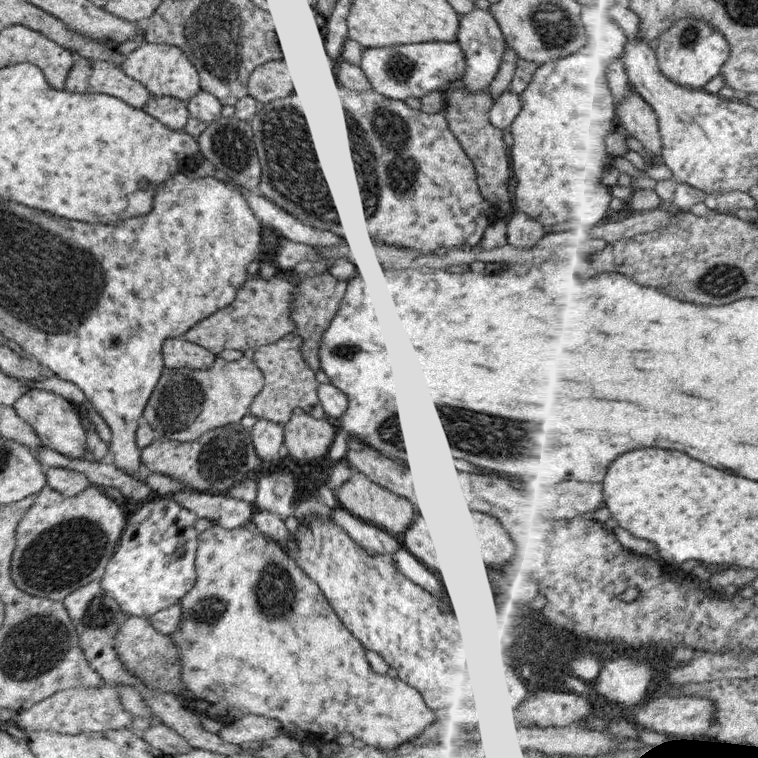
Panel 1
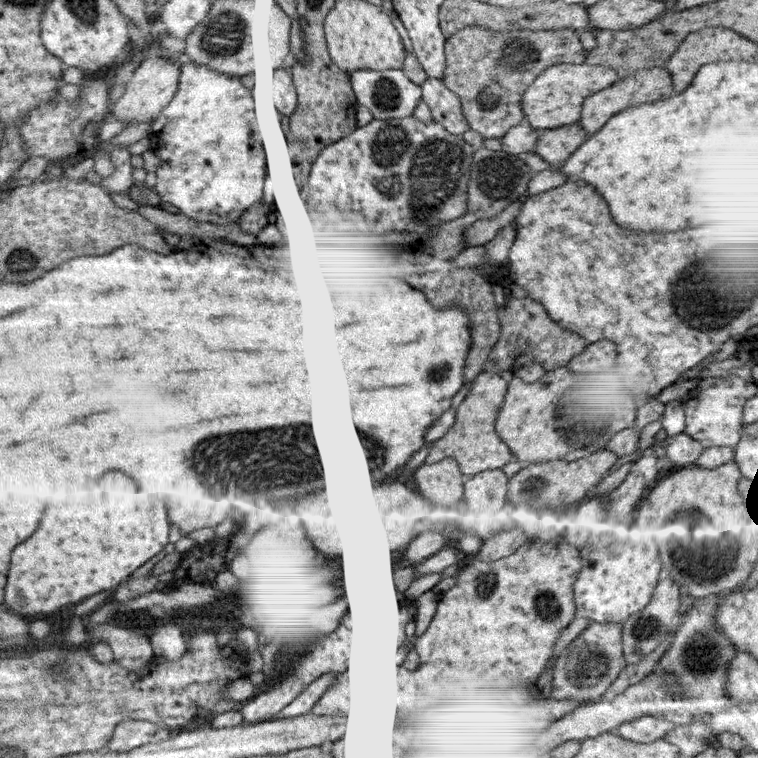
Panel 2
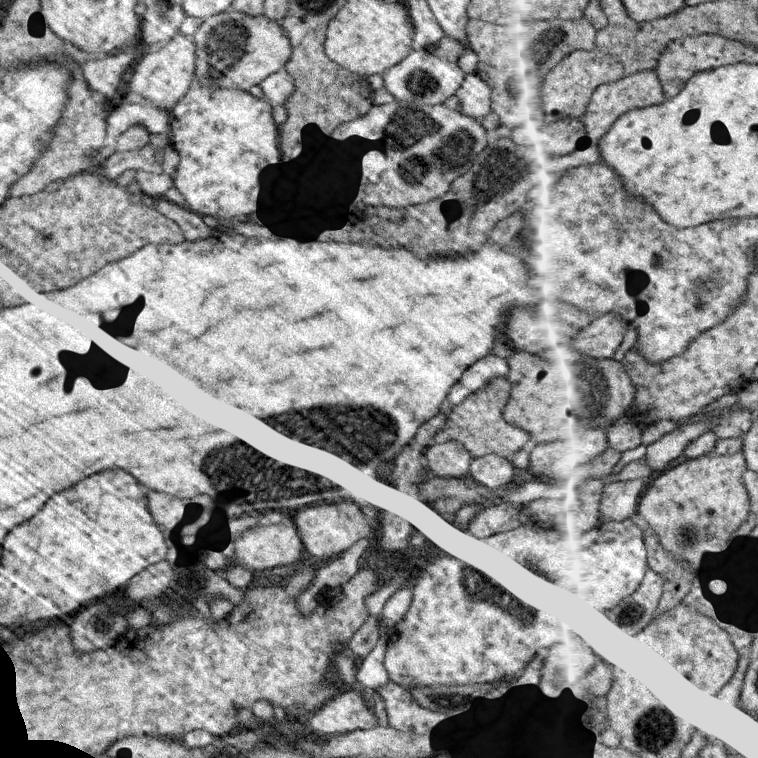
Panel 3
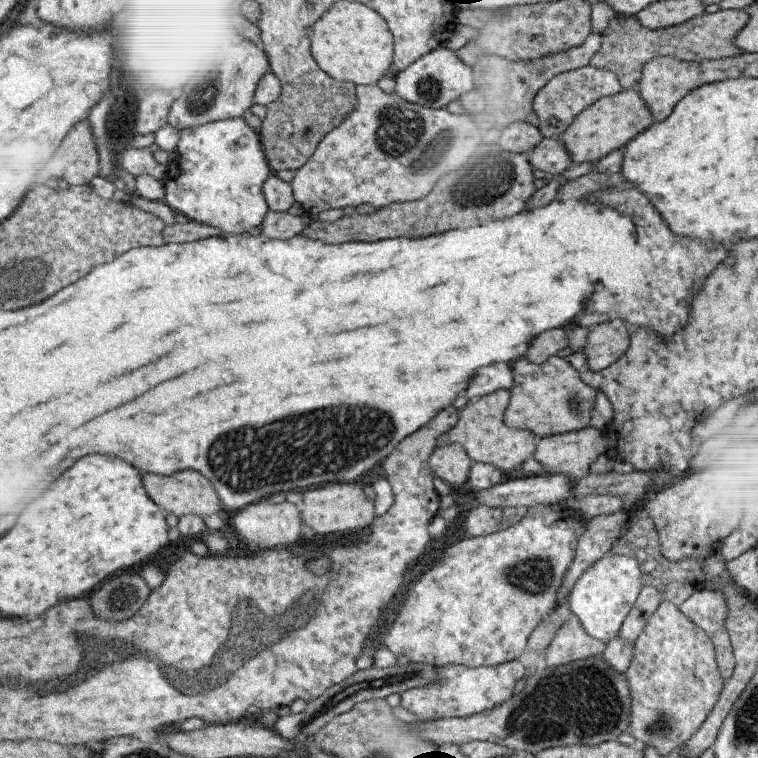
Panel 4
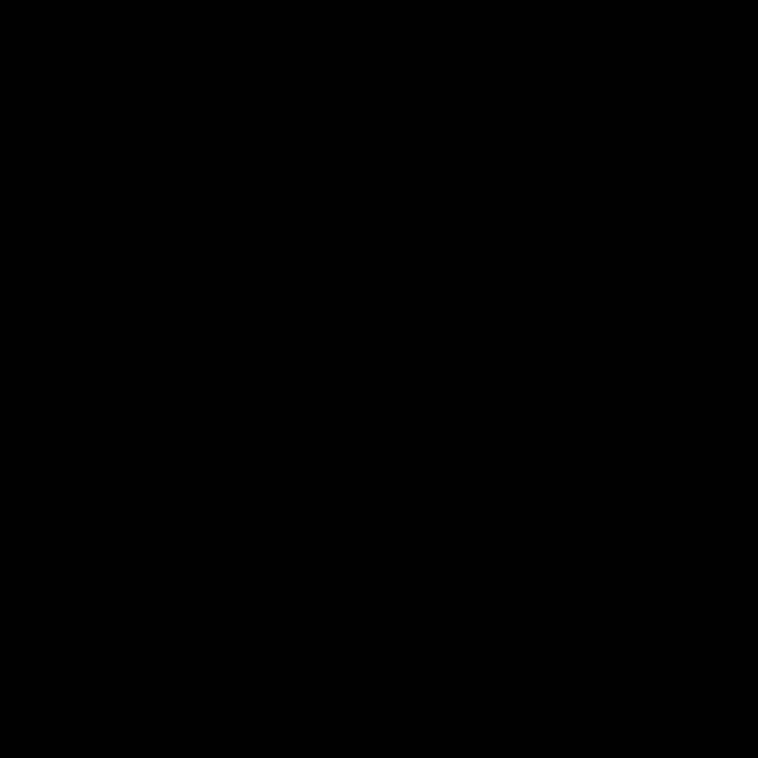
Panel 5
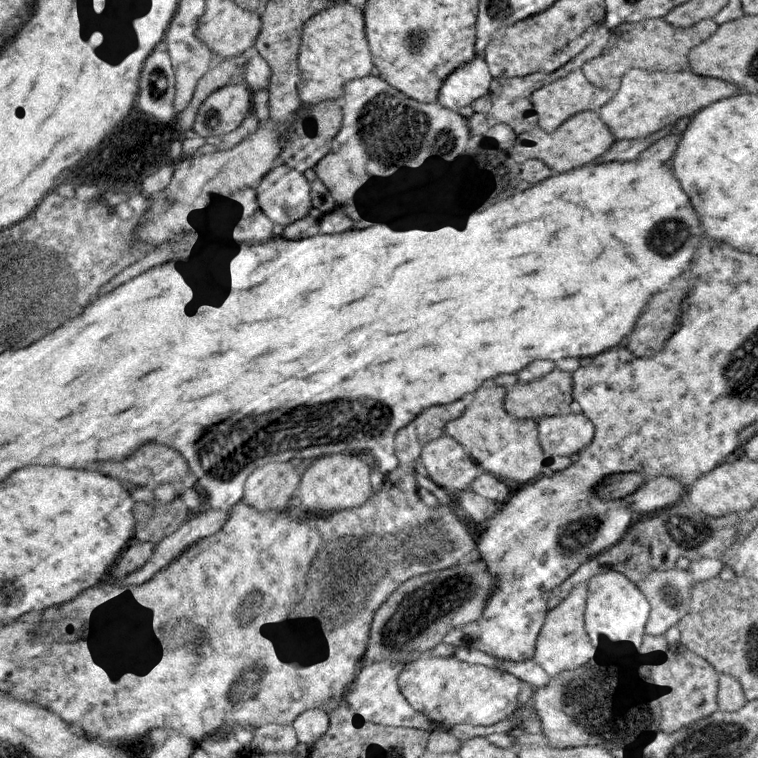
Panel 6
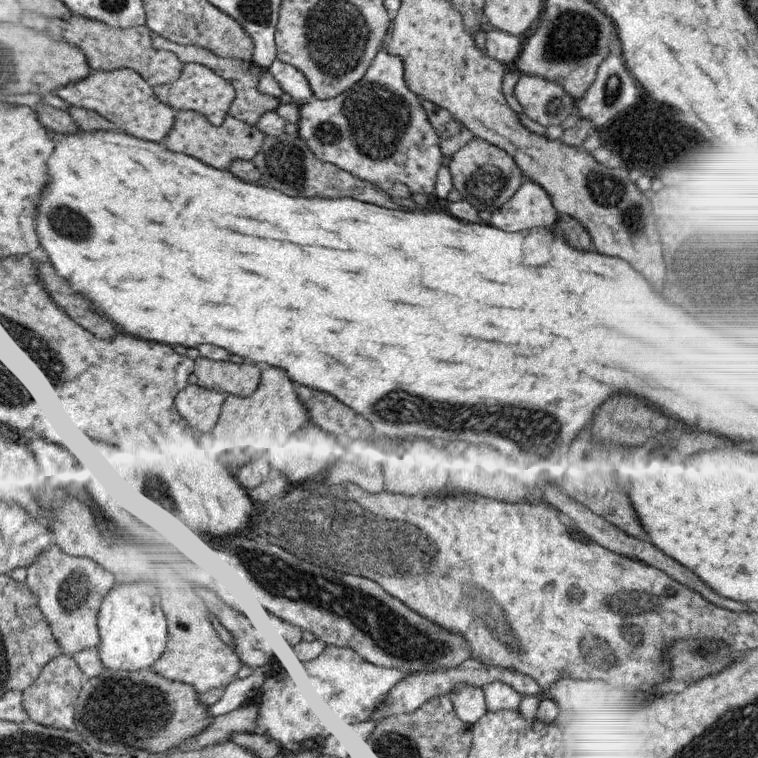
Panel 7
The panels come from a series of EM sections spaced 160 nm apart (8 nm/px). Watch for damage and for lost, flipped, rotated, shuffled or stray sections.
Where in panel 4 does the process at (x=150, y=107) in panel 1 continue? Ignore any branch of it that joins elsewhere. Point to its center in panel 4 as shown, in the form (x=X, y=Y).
(x=551, y=157)

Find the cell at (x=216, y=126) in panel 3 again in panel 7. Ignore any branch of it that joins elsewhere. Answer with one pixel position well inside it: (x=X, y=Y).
(x=530, y=206)

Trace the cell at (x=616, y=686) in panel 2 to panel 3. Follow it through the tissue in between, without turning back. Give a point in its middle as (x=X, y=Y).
(x=677, y=576)

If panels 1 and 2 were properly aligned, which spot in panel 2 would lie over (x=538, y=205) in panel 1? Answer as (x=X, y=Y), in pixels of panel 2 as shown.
(x=233, y=203)

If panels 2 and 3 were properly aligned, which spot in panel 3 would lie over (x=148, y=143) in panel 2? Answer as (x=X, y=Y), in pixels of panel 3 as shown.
(x=163, y=140)

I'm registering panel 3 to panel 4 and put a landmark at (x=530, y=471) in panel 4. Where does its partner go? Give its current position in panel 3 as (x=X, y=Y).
(x=536, y=467)

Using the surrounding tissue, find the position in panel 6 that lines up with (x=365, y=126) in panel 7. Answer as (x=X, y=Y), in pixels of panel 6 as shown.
(x=401, y=137)

